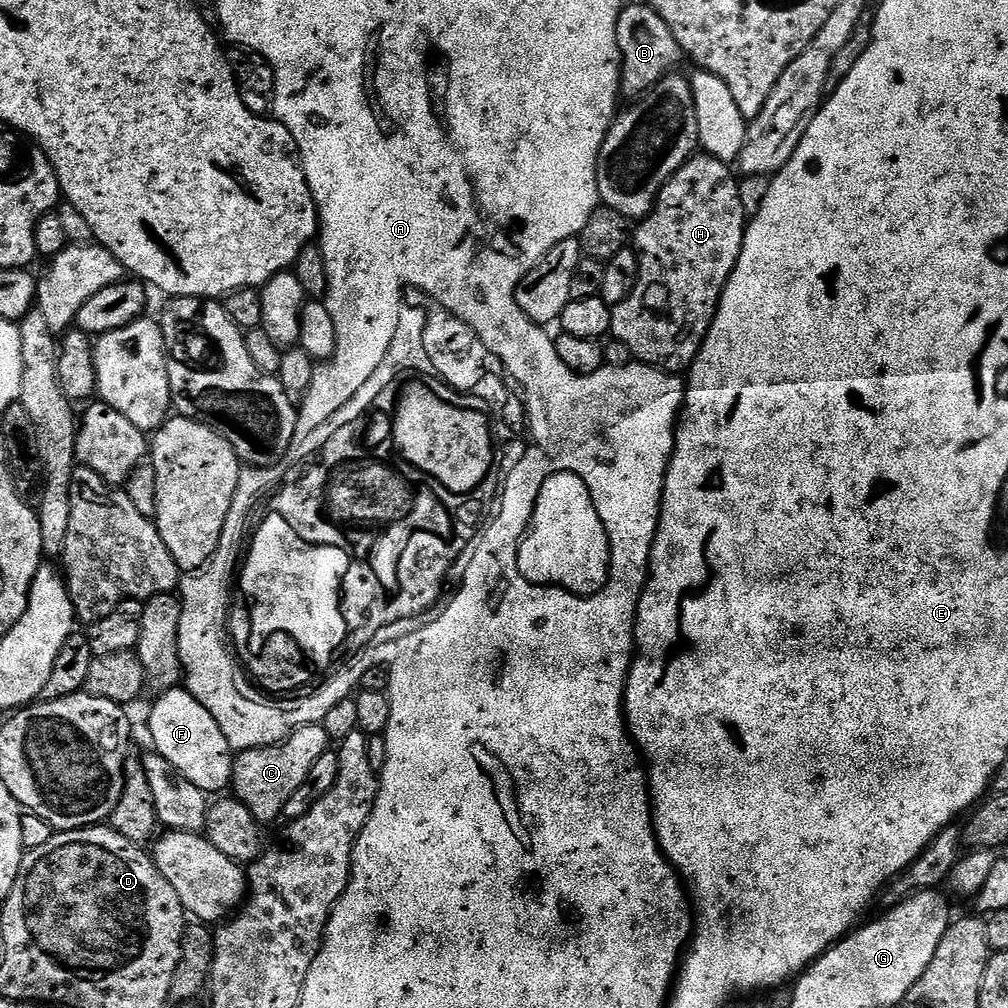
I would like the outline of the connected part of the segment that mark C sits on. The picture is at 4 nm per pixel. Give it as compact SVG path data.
M323 723L301 724L280 744L239 753L232 761L231 791L236 791L235 799L241 800L261 825L268 826L271 820L279 821L283 817L286 802L294 790L306 782L306 774L310 774L314 762L329 750L330 741Z

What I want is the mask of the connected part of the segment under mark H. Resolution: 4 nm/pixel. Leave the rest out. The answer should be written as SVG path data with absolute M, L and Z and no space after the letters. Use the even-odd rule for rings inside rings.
M691 156L666 186L662 186L650 215L635 225L634 247L640 267L638 286L634 286L626 302L613 307L610 333L611 339L621 340L628 347L633 361L661 368L664 372L684 374L704 345L726 282L742 254L744 229L750 219L749 213L744 213L744 196L736 181L737 173L732 171L729 165L713 156Z

